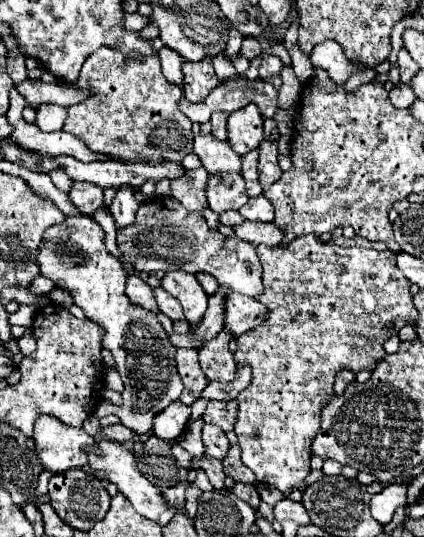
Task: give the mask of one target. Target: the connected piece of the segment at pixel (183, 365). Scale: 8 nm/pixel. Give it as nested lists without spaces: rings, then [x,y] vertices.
[[[177,349],[175,361],[177,361],[179,377],[181,377],[183,385],[185,385],[185,389],[181,393],[181,401],[185,405],[191,405],[193,401],[199,399],[199,395],[207,387],[209,379],[201,371],[199,357],[197,357],[197,351],[195,349]]]

